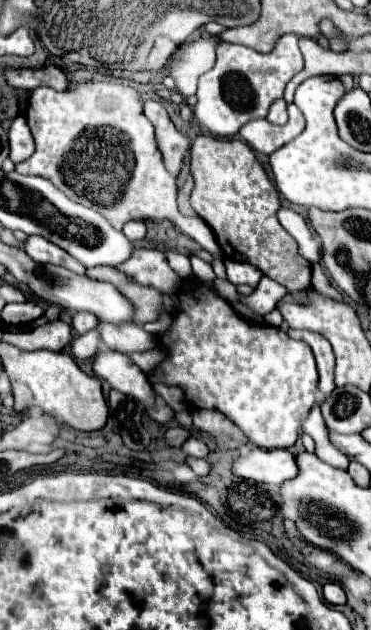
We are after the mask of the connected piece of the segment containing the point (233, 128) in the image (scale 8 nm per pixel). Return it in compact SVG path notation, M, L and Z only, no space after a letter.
M283 35L275 49L271 53L257 53L251 47L245 45L237 45L237 43L227 43L227 41L219 41L217 43L217 61L213 65L211 71L203 73L198 80L197 103L193 107L193 115L197 123L211 131L217 137L231 137L237 135L239 129L251 121L251 119L263 119L269 113L269 107L275 99L283 97L283 89L289 83L289 79L299 73L303 69L303 57L301 51L297 47L297 35Z

